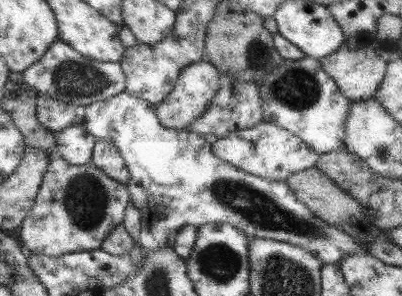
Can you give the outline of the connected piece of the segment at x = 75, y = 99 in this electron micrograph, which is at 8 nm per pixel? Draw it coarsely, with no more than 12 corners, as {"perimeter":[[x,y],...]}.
{"perimeter":[[62,40],[22,79],[38,95],[83,106],[125,92],[119,62]]}

